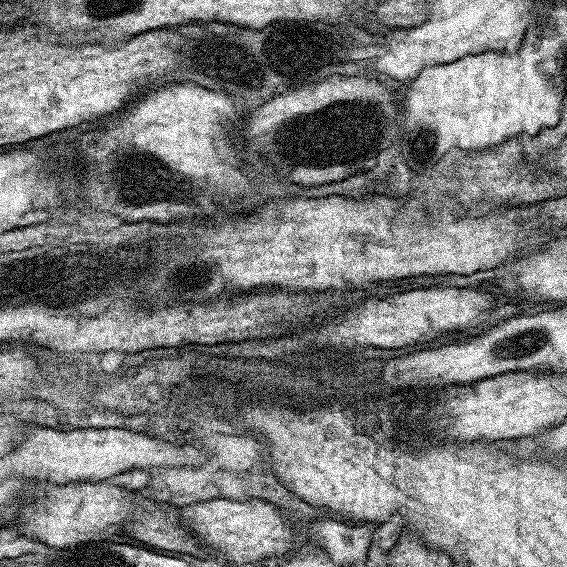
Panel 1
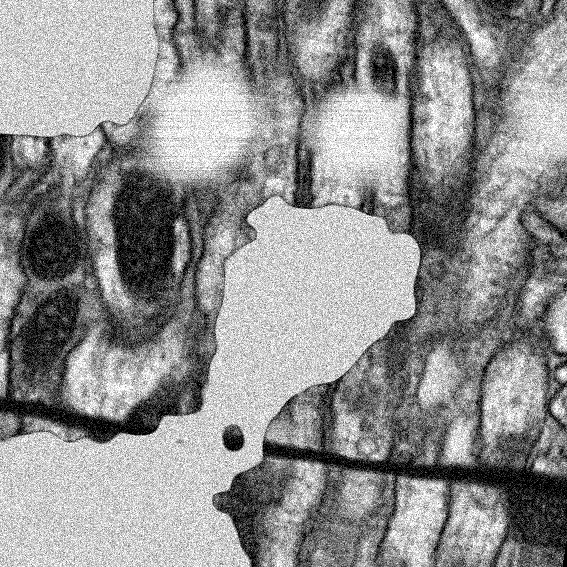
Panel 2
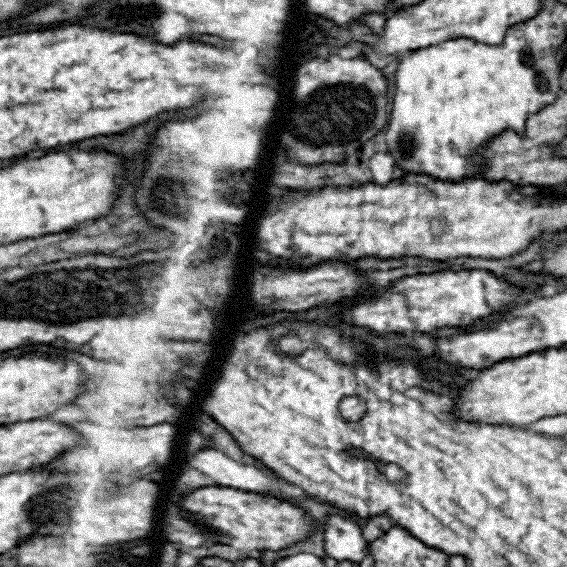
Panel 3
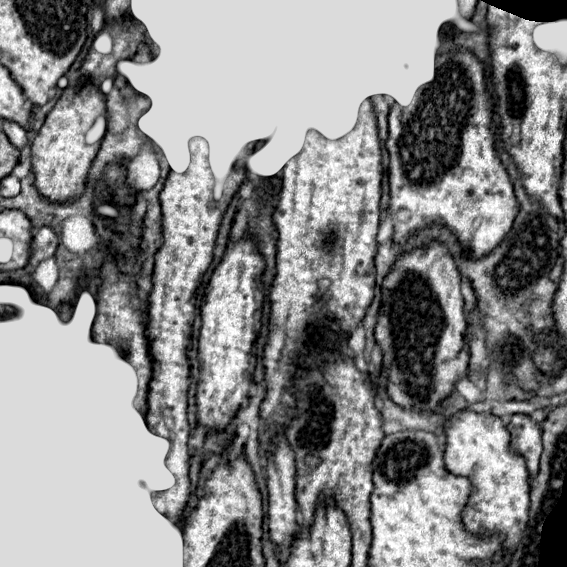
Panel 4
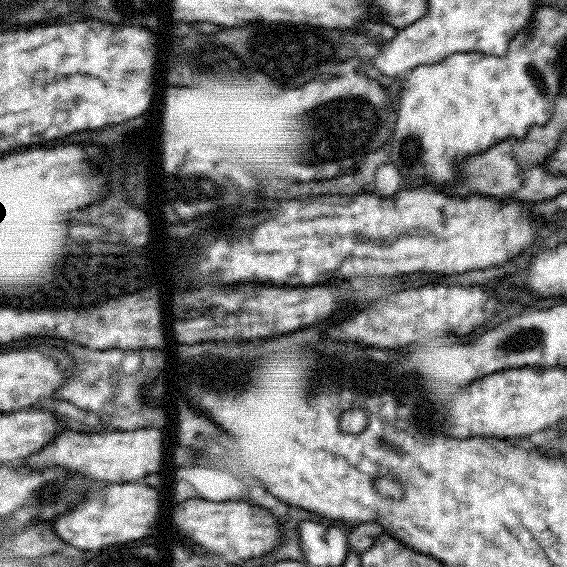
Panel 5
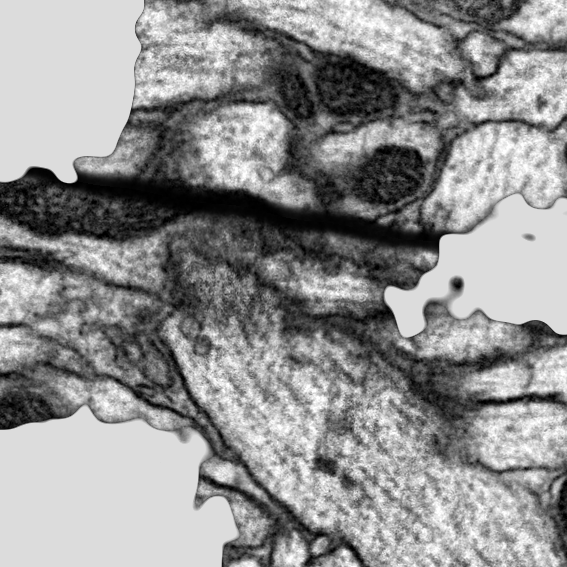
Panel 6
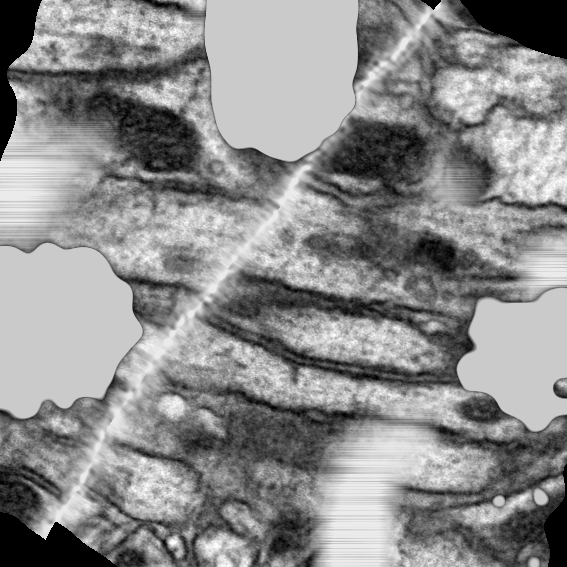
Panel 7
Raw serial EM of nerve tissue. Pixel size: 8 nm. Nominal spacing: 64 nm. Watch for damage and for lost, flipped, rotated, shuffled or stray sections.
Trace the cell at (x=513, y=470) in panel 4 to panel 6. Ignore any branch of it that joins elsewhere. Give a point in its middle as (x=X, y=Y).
(x=543, y=88)

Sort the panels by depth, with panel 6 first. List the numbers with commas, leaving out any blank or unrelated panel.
6, 3, 5, 1, 2, 7, 4

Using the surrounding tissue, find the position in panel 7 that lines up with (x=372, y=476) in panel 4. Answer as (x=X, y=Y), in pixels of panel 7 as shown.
(x=487, y=200)

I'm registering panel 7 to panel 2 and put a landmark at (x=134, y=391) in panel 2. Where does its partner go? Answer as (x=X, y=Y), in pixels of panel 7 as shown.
(x=213, y=134)

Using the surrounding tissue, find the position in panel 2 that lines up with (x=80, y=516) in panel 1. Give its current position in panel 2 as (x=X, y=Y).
(x=483, y=498)

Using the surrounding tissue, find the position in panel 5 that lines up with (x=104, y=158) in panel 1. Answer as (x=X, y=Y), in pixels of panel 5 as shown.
(x=131, y=159)

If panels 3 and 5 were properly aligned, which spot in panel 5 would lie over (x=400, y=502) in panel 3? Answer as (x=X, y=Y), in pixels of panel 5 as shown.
(x=389, y=513)

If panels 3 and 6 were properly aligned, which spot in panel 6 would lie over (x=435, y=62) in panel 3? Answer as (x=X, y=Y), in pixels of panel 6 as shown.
(x=488, y=139)

